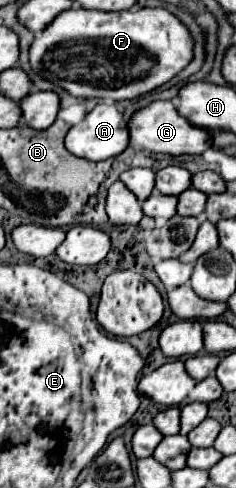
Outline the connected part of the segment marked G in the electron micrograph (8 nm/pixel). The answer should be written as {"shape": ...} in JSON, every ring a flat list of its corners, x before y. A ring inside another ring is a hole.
{"shape":[[155,101,149,107,137,111,129,121,131,131,131,147,143,147,153,153,167,153,167,155,199,155,211,149,211,131,199,129,183,117,173,101]]}

